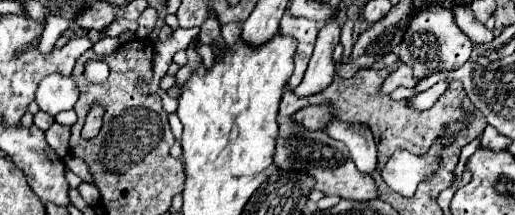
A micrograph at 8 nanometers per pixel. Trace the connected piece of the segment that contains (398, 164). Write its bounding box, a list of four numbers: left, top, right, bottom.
[381,142,443,196]

